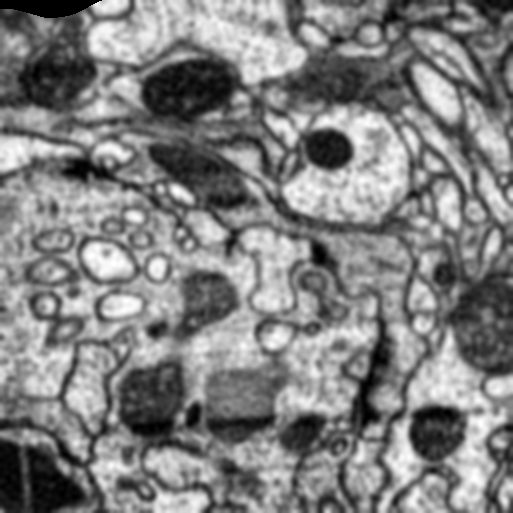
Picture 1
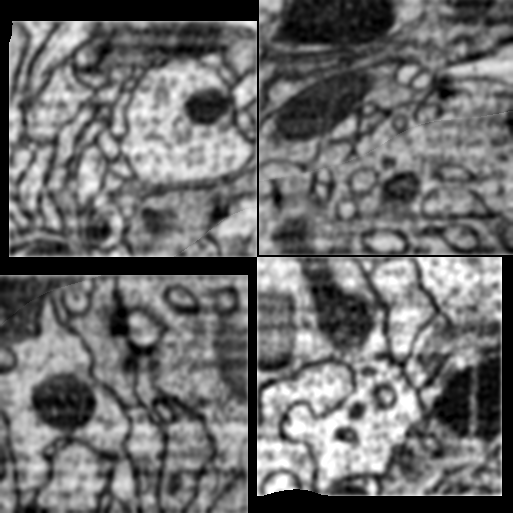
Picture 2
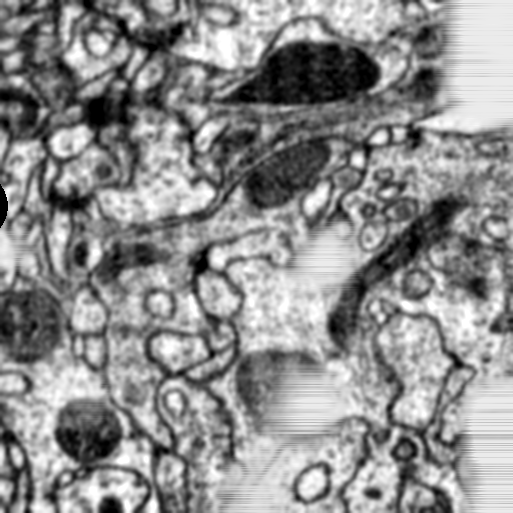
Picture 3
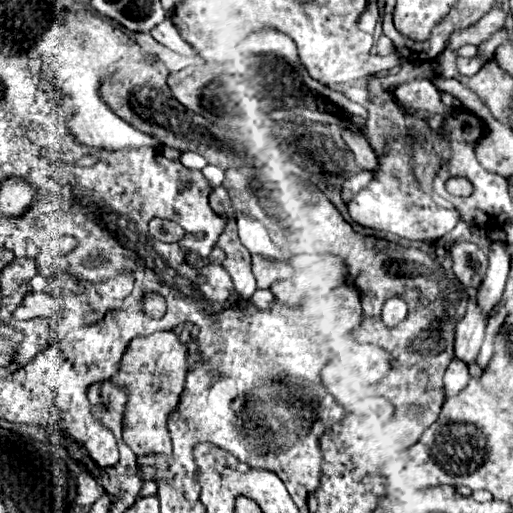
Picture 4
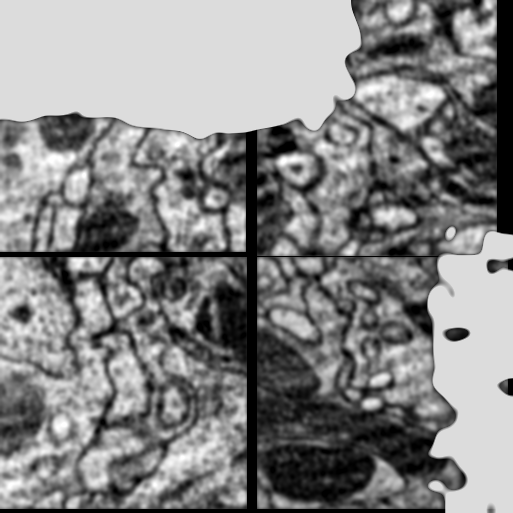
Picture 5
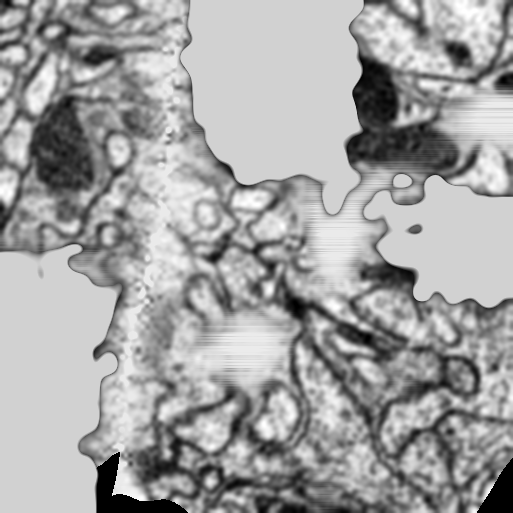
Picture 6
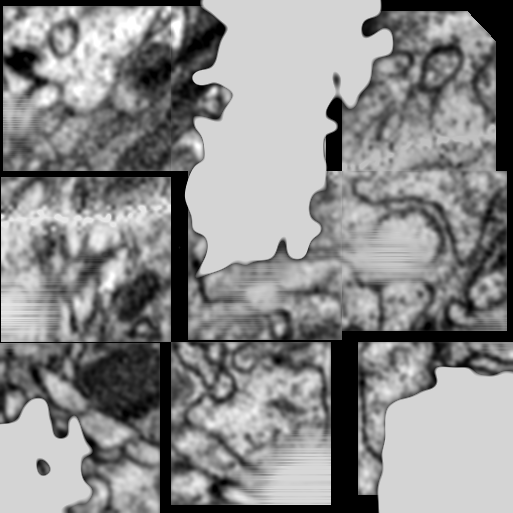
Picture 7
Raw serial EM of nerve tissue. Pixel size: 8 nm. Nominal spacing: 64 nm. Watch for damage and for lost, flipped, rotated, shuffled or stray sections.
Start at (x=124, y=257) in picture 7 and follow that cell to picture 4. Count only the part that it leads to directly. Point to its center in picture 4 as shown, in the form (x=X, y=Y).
(x=393, y=203)

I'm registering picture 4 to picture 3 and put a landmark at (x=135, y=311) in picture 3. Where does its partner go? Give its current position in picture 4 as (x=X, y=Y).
(x=419, y=324)

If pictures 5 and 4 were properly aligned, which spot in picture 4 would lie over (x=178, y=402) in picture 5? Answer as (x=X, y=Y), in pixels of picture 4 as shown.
(x=104, y=411)

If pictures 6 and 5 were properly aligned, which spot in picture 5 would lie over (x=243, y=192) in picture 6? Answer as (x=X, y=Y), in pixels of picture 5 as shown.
(x=278, y=321)

